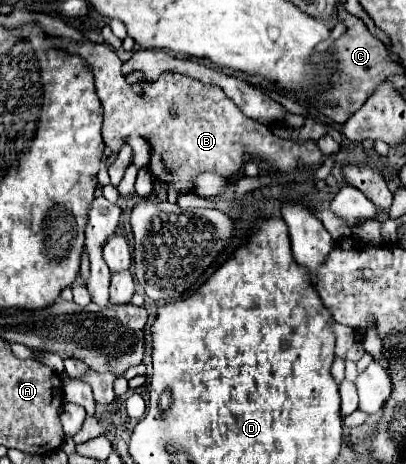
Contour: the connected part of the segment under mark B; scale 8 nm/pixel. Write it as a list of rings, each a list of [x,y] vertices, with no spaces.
[[[51,36],[51,42],[59,50],[65,50],[69,54],[81,56],[85,60],[87,68],[91,70],[91,74],[95,78],[97,96],[99,96],[99,100],[103,104],[103,110],[105,110],[103,112],[103,140],[105,140],[105,146],[111,148],[111,152],[117,154],[127,144],[127,136],[139,134],[151,146],[151,158],[149,158],[149,166],[147,166],[149,172],[159,182],[179,184],[181,186],[179,196],[195,194],[195,180],[197,180],[197,176],[201,176],[205,172],[219,174],[219,176],[223,176],[227,180],[233,178],[245,166],[245,156],[261,158],[269,166],[275,166],[281,174],[293,174],[299,160],[305,166],[315,166],[315,164],[319,164],[323,160],[323,154],[321,154],[321,150],[317,148],[315,142],[277,136],[269,126],[263,126],[263,124],[247,118],[245,114],[241,114],[241,110],[233,104],[233,100],[229,100],[225,96],[225,92],[215,84],[203,84],[197,78],[175,74],[175,72],[165,72],[155,82],[145,80],[145,82],[129,84],[125,80],[123,72],[121,72],[121,60],[117,58],[117,54],[113,52],[111,46],[95,44],[95,42],[85,40],[85,38],[75,42],[75,40],[57,38],[57,36]]]

